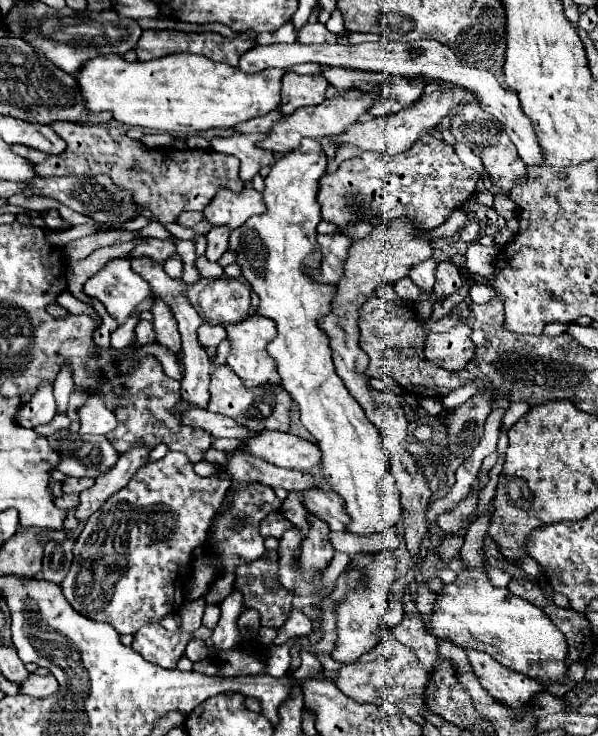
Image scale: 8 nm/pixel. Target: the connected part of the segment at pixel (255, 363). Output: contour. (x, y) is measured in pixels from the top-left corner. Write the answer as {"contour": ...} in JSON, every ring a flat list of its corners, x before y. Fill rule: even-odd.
{"contour":[[250,315,246,317,242,323,236,325,228,325,228,341,230,341,230,355,228,355,228,367,242,377,246,387,254,387,254,385,262,385,262,383,280,383,280,375,278,375,278,367,274,363,274,359,270,359,266,345,274,339,276,335,276,323,260,317,260,315]]}

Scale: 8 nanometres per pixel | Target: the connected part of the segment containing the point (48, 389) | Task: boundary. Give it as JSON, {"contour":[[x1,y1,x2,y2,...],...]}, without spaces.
{"contour":[[40,383,32,395,32,399,26,403,26,407,20,411,18,421,20,425,38,427,52,421,56,415,56,401,54,401,54,385,52,383]]}

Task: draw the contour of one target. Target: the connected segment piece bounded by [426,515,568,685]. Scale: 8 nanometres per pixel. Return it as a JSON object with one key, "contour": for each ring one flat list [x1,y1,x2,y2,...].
{"contour":[[490,515,478,517,466,537,460,559,468,565,466,573,460,573,452,585,446,585,438,595,434,605,434,615,426,625,436,637,450,639,464,649,478,649,490,653,498,663,524,673,546,685,564,683,564,675,568,675,566,653,568,645,562,631,538,609,522,597,512,595,508,589,494,587,482,571,484,565,484,535,488,529]]}

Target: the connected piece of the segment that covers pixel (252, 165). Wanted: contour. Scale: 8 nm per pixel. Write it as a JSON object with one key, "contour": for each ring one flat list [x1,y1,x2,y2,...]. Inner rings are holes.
{"contour":[[234,133,230,137,214,137,210,147,212,151,238,157,242,163,240,179,250,181,264,165,274,163,274,153,258,147,262,139,266,139,266,133]]}

